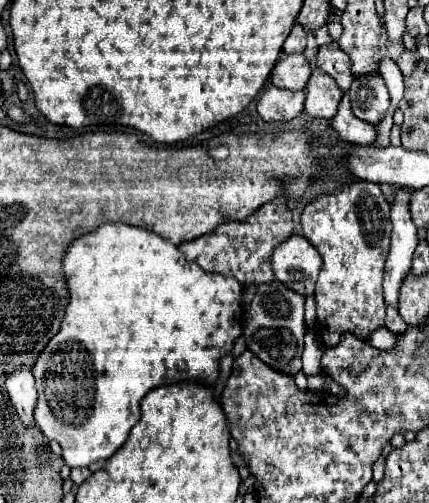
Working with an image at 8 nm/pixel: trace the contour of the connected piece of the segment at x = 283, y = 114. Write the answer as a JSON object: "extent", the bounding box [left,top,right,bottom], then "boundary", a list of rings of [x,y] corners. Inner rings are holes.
{"extent":[258,85,306,121],"boundary":[[[266,85],[258,101],[258,115],[264,121],[280,121],[280,119],[290,121],[304,109],[304,101],[306,101],[306,89],[290,91]]]}

